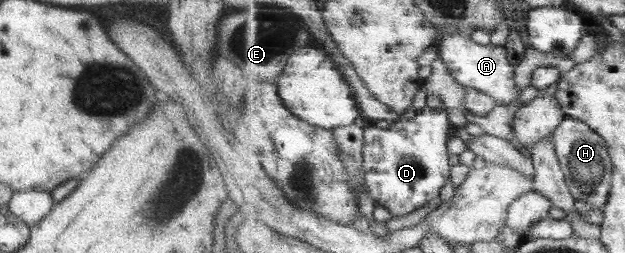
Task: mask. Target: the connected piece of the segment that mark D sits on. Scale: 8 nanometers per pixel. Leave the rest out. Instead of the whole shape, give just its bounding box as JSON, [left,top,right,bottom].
[363,106,454,218]

